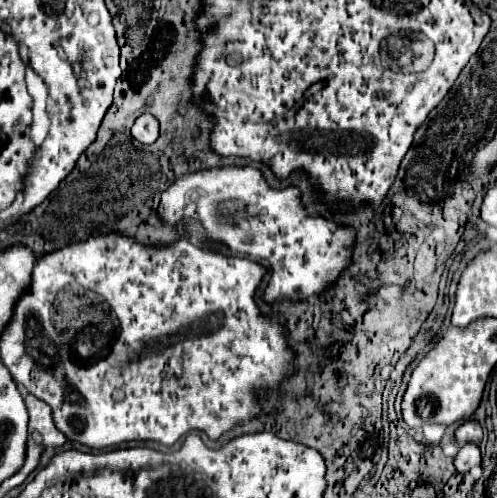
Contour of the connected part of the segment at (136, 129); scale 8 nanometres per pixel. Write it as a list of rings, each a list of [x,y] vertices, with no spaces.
[[[142,114],[132,126],[132,136],[142,144],[154,144],[158,140],[158,120],[152,114]]]

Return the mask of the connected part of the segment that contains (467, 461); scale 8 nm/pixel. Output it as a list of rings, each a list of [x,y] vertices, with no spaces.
[[[466,442],[460,446],[460,452],[458,456],[454,458],[454,466],[458,472],[468,472],[472,466],[478,466],[480,464],[480,448],[472,442]]]

